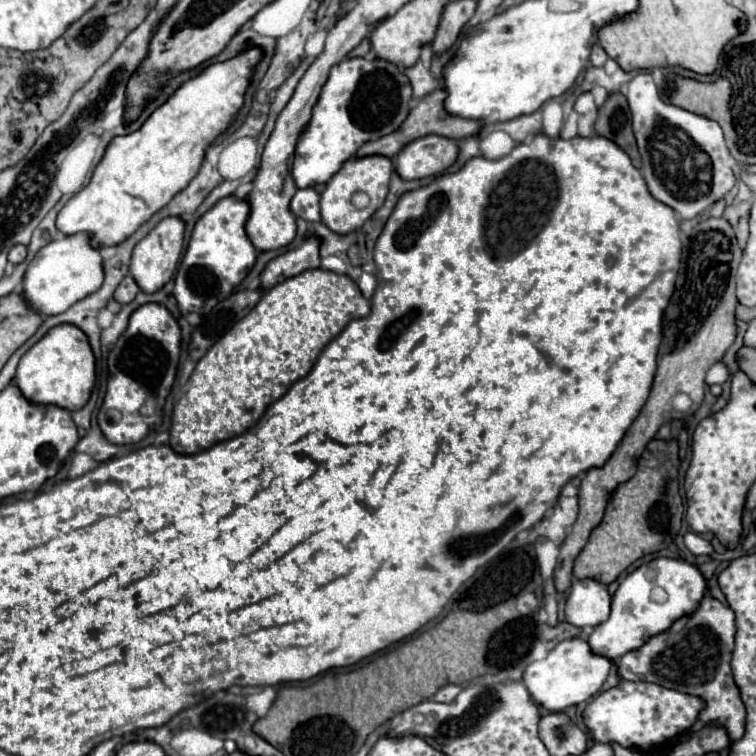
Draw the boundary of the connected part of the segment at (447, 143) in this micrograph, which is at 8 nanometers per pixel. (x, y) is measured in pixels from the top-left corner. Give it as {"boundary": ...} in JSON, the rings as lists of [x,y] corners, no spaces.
{"boundary":[[[426,135],[408,143],[398,153],[396,171],[404,179],[424,179],[440,175],[456,159],[458,159],[456,141],[440,135]]]}

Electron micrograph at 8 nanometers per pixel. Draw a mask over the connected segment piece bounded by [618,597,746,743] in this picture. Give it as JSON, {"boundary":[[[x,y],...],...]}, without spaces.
{"boundary":[[[704,597],[700,607],[692,615],[682,617],[666,633],[652,637],[640,649],[630,651],[622,659],[618,659],[618,675],[624,681],[648,681],[674,691],[682,691],[686,695],[700,697],[706,703],[696,723],[678,737],[672,737],[674,743],[686,741],[690,735],[708,725],[724,727],[730,739],[740,739],[744,733],[746,709],[730,671],[734,637],[734,611],[712,597]]]}

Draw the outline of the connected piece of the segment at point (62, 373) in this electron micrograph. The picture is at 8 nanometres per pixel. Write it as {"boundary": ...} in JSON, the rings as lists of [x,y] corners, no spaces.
{"boundary":[[[56,325],[38,343],[34,343],[18,363],[16,385],[32,403],[58,405],[68,411],[82,409],[96,381],[96,361],[88,337],[76,325]]]}

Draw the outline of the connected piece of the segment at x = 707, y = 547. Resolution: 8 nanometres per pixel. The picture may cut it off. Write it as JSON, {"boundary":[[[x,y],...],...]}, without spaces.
{"boundary":[[[688,531],[688,533],[684,535],[684,543],[686,543],[686,547],[688,547],[694,555],[710,555],[710,553],[714,551],[712,543],[706,541],[702,535],[698,535],[698,533],[694,533],[694,531]]]}

